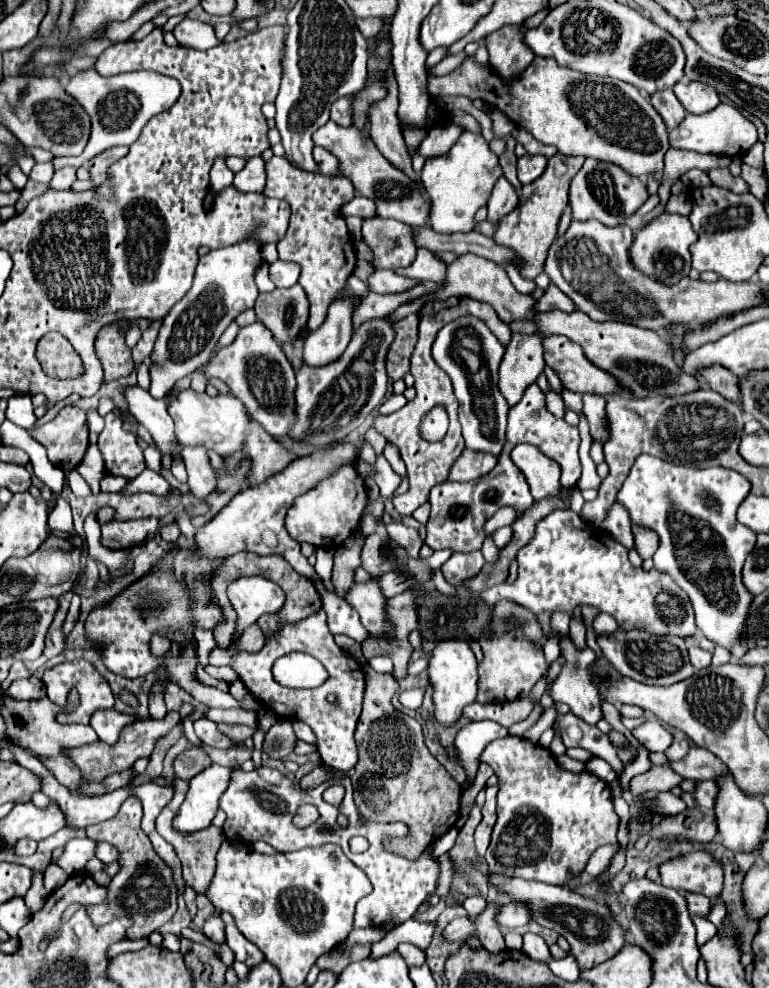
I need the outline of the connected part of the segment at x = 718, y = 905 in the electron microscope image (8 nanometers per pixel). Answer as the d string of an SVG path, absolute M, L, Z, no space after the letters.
M717 897L715 903L713 903L713 907L711 907L711 911L709 911L709 917L707 917L707 919L709 919L713 925L717 925L717 929L721 929L721 927L723 927L723 925L721 925L723 917L725 917L725 903L723 903L721 897Z

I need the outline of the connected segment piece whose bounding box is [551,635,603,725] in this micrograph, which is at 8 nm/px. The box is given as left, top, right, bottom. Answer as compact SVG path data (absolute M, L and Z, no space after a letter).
M569 635L561 641L561 651L563 651L563 655L565 655L567 663L565 663L563 671L559 673L559 677L557 677L557 679L553 681L553 685L551 685L551 697L553 697L553 701L557 701L557 703L567 703L567 705L571 707L571 713L577 715L579 719L583 719L585 723L597 725L599 719L603 717L603 715L601 715L601 709L599 709L601 697L599 697L597 683L593 681L591 671L589 671L589 665L595 661L597 655L595 655L589 647L585 647L583 651L577 651L575 645L571 643Z

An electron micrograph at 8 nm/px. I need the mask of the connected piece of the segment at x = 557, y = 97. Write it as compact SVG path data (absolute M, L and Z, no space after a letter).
M475 57L463 59L463 63L443 77L429 77L429 95L463 95L469 99L481 99L489 103L493 109L503 111L517 127L527 129L537 141L545 145L557 147L563 155L583 155L583 157L595 157L601 161L611 161L621 165L631 175L647 175L651 171L663 171L663 153L669 149L669 137L665 131L665 123L659 117L659 113L653 109L653 105L639 95L639 91L623 83L619 79L611 77L599 77L599 75L583 75L573 69L565 69L557 65L551 57L535 57L529 69L517 77L517 81L501 81L493 73L491 65L479 65Z

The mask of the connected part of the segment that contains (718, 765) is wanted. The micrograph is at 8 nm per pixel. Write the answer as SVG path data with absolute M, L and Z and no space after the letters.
M691 749L687 757L671 763L671 767L683 779L695 779L695 781L705 781L705 779L717 781L721 773L729 773L727 765L719 757L713 757L713 753L709 753L707 749Z

